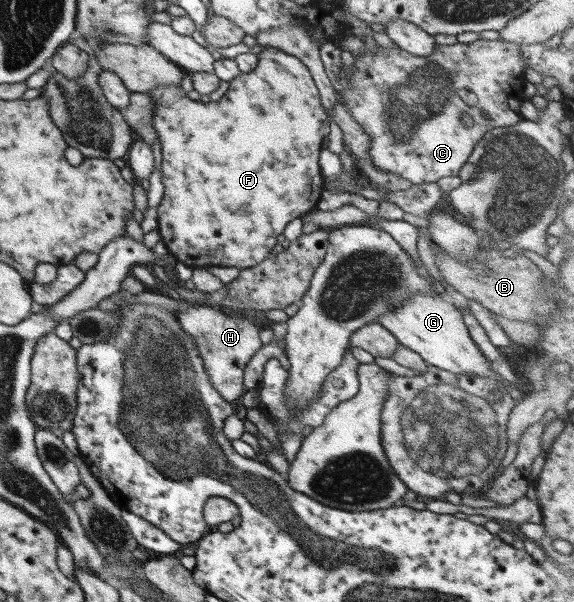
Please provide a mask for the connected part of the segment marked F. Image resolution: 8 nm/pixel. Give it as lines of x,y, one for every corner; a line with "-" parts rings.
267,47
258,56
258,65
255,70
240,73
237,78
230,81
225,94
216,102
192,100
187,97
187,92
179,85
167,85
165,88
157,87
149,91
150,97
156,105
152,123
157,138
161,144
163,162
161,164
163,173
163,186
165,187
161,203
156,208
158,213
158,231
161,241
168,248
168,252
176,261
183,262
192,268
206,268
211,266
233,266
233,268
246,269
257,266
265,260
277,243
277,237
284,234
288,222
301,218
305,213
316,209
319,198
324,190
323,176
319,167
319,155
323,140
330,133
331,118
326,108
323,108
320,92
313,80
309,69
296,56
278,48

